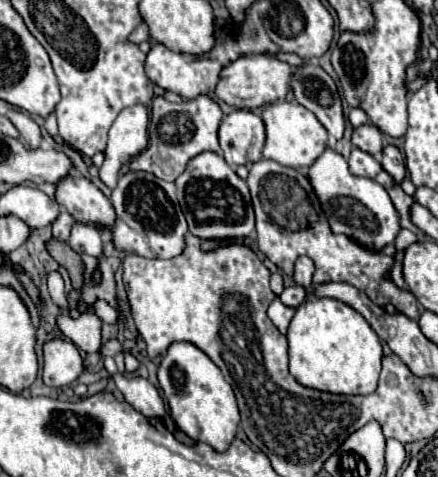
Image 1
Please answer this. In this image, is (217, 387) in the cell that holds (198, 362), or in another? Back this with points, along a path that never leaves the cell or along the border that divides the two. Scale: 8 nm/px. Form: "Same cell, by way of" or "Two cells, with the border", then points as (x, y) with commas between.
Same cell, by way of (208, 375)

